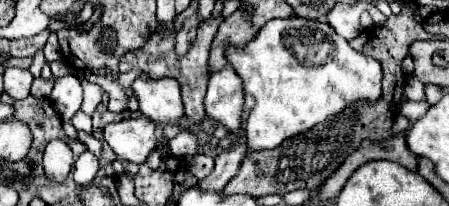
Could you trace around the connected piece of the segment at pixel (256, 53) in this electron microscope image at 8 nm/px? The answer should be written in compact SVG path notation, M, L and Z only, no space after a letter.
M290 18L290 20L270 20L260 32L250 40L242 50L228 48L226 58L236 70L236 74L244 82L244 92L256 98L256 106L250 110L246 122L246 144L248 154L258 150L272 150L280 146L284 140L292 136L300 136L314 126L338 116L346 108L356 102L376 102L382 82L382 68L380 64L350 48L350 44L336 34L336 30L322 20L304 20L304 18Z

